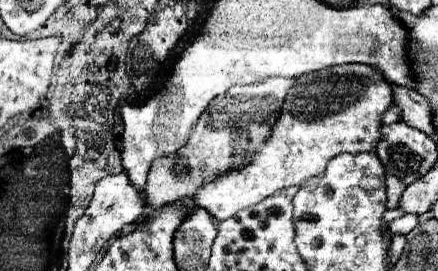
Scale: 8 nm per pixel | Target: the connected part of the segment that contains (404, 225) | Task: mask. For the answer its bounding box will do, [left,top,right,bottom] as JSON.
[391,213,419,235]

